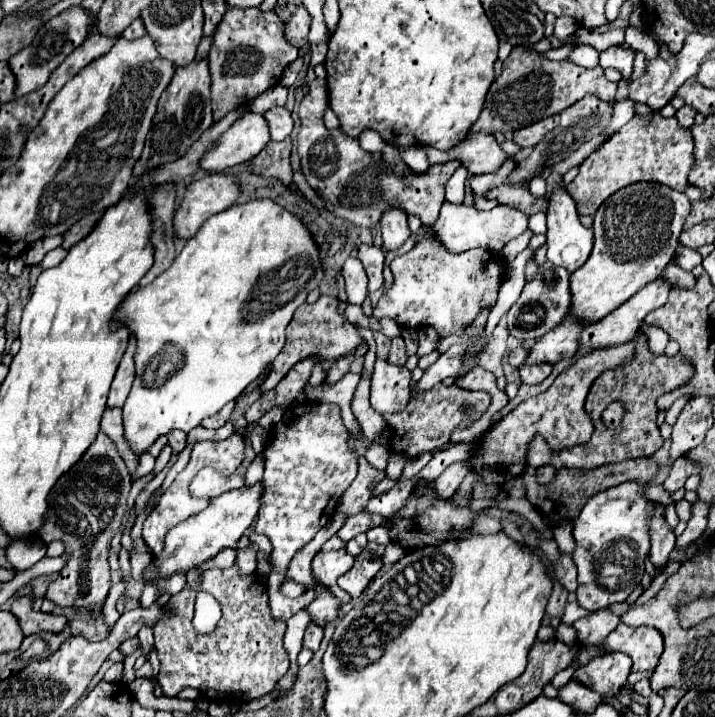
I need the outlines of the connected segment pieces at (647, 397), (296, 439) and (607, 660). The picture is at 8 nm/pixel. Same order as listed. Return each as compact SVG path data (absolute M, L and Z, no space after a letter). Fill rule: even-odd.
M648 344L638 346L632 362L618 366L614 370L606 370L598 376L596 384L592 386L592 390L586 398L586 410L588 410L596 430L594 430L590 442L586 442L584 446L574 446L570 450L560 452L560 460L564 462L564 466L592 470L592 468L600 468L604 464L616 464L622 460L652 456L664 444L658 424L656 424L656 400L662 394L688 384L688 380L692 376L694 376L694 368L690 366L690 362L686 360L684 354L678 352L676 356L666 356L666 354L656 356L648 350ZM662 362L664 364L674 362L674 370L662 370L662 366L660 366ZM612 402L620 402L624 406L624 416L622 416L620 426L606 428L602 422L602 408Z
M302 402L286 408L286 412L288 414L282 416L284 420L272 428L272 438L260 454L264 458L264 494L258 524L254 528L256 532L266 534L272 542L274 574L268 576L267 594L272 616L284 622L316 598L314 590L308 590L294 600L282 596L280 586L286 580L286 568L294 554L302 550L322 526L326 526L334 514L338 498L356 478L358 470L358 460L348 448L348 430L342 424L340 408L336 404Z
M620 652L596 656L586 666L578 668L572 678L602 696L610 696L618 692L622 684L628 680L630 666L632 666L632 660Z

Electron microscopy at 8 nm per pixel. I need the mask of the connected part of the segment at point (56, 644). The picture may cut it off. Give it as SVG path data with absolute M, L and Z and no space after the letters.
M66 628L62 634L40 634L42 636L42 640L48 644L48 652L56 652L58 648L60 648L60 644L64 642L64 640L68 640L70 638L70 628Z

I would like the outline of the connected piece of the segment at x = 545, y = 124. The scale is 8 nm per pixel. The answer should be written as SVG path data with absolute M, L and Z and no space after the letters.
M552 116L552 118L544 118L540 122L534 122L530 126L524 126L520 130L514 132L514 142L522 148L528 148L528 146L536 146L552 128L556 128L560 122L560 116Z

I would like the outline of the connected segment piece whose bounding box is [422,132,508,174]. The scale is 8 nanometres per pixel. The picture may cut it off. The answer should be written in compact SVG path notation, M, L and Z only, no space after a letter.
M482 132L468 134L448 152L440 152L430 146L422 146L422 150L426 152L430 164L444 164L448 160L458 160L464 168L468 168L470 174L494 172L502 164L502 160L508 158L508 154L502 152L496 138L492 134Z

